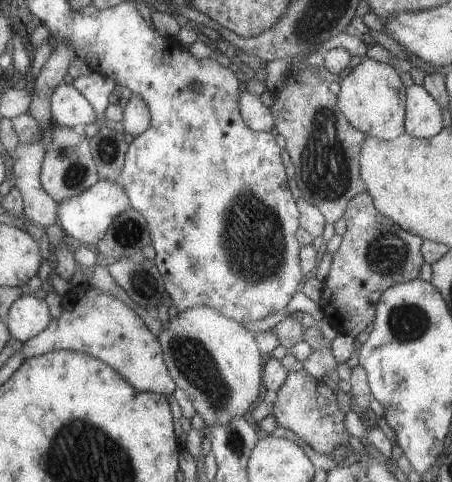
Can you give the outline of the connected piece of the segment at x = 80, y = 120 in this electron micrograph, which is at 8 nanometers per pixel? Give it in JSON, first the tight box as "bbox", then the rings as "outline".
{"bbox":[51,83,96,129],"outline":[[[66,83],[56,86],[51,112],[55,126],[82,129],[96,123],[96,112],[78,88]]]}

